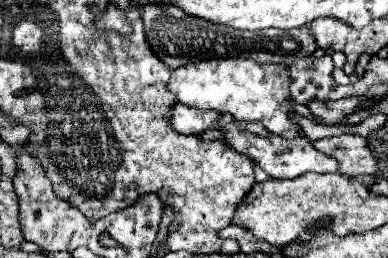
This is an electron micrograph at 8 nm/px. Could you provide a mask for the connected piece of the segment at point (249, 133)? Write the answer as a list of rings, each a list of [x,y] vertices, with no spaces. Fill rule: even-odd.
[[[237,120],[219,128],[219,132],[223,136],[223,142],[227,142],[229,148],[233,148],[239,154],[251,156],[271,178],[277,178],[277,180],[295,178],[305,172],[335,172],[337,170],[337,160],[317,152],[311,146],[309,138],[305,138],[305,136],[299,136],[295,140],[285,140],[283,136],[275,136],[271,132],[265,132],[263,126],[257,122],[245,124],[245,122],[237,122]]]

